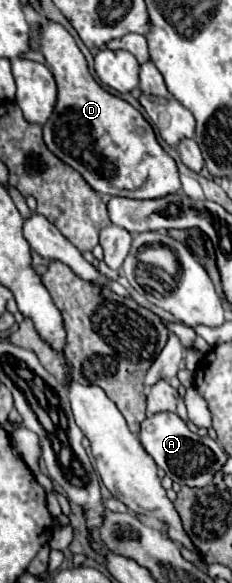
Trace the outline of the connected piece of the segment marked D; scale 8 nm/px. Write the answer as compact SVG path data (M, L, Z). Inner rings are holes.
M44 21L42 29L42 53L46 57L46 63L50 67L50 71L54 73L56 85L58 85L58 101L54 107L52 117L46 121L44 125L44 143L48 145L48 149L66 165L70 165L72 169L76 169L82 179L98 193L108 193L108 195L128 195L128 197L162 197L166 193L176 193L180 189L180 181L178 181L178 169L176 163L170 155L166 155L166 151L158 145L156 135L152 133L152 127L148 125L148 121L140 115L140 111L136 111L128 101L108 93L106 89L102 89L90 75L86 59L82 55L82 51L78 49L74 37L58 23L52 21ZM154 173L162 173L162 183L154 183L154 185L162 185L162 187L154 187L154 189L144 189L144 191L134 191L140 189L148 177L154 177Z

